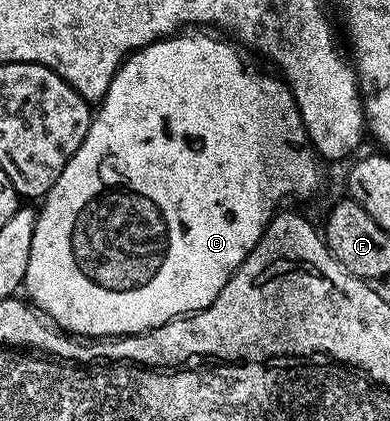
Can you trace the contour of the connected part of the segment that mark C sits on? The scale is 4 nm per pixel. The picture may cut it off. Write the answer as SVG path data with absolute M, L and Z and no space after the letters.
M187 29L131 52L120 63L109 89L98 104L99 112L96 115L94 112L90 120L84 143L73 153L59 179L42 200L43 208L37 211L23 287L27 291L26 298L60 331L88 340L143 335L165 325L170 319L203 311L218 297L235 270L263 238L267 224L276 214L275 206L282 201L283 195L307 195L318 189L321 163L308 140L293 93L282 78L247 67L242 53L234 42L218 34Z

